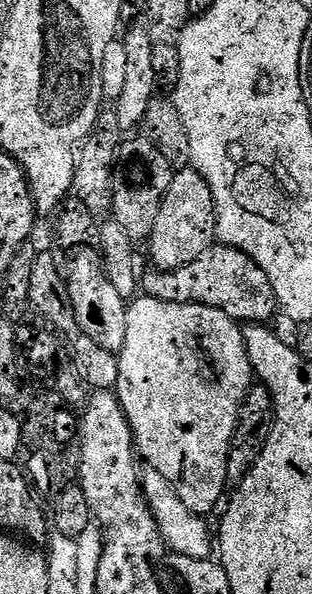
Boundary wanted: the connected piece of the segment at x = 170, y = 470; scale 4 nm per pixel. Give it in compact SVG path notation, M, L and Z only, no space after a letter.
M140 297L128 304L127 313L127 337L123 341L123 349L119 352L119 358L115 363L115 378L117 377L117 388L115 393L121 402L121 407L125 410L125 415L129 419L129 424L133 430L133 441L139 452L140 458L149 462L148 466L154 471L163 473L167 481L179 493L179 501L191 509L191 513L202 517L209 517L209 514L217 507L217 502L221 498L224 500L227 495L227 457L229 456L229 446L235 433L235 425L239 417L241 402L247 397L250 387L254 386L255 376L253 366L249 360L249 350L245 344L246 332L241 332L242 324L237 322L227 313L221 312L214 307L208 307L202 303L164 303L158 299Z

